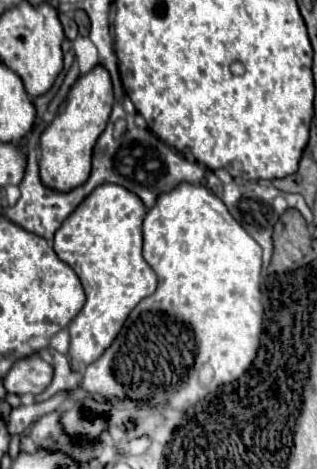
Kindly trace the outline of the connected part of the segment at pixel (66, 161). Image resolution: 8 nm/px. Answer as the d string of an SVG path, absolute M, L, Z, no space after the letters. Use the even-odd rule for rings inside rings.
M95 67L85 77L77 79L77 83L69 91L65 111L59 113L41 135L39 173L41 183L47 189L63 193L73 191L75 187L81 187L87 181L87 175L91 175L93 147L99 135L105 131L111 107L113 107L113 87L111 77L103 67Z

